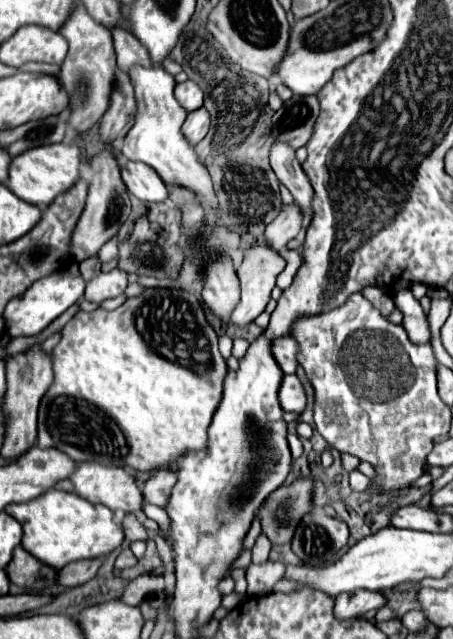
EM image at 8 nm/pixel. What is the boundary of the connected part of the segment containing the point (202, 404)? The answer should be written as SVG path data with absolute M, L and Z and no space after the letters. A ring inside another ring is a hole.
M146 289L114 311L78 311L64 325L62 339L52 351L52 361L54 383L38 411L36 445L40 449L60 449L76 463L96 461L100 465L132 467L142 473L166 469L188 451L206 449L206 429L222 401L228 365L218 351L218 335L206 321L196 295L178 289Z

